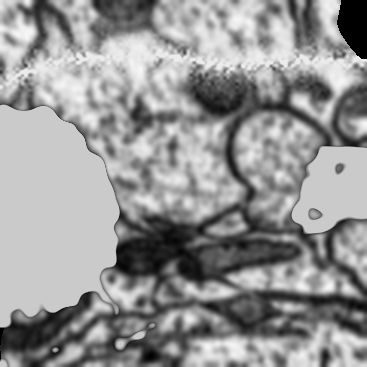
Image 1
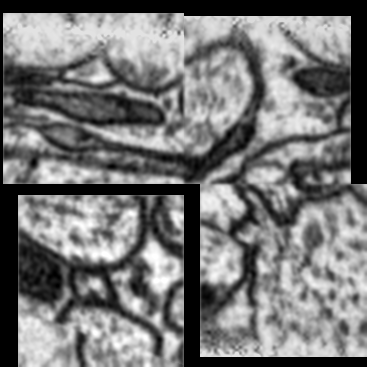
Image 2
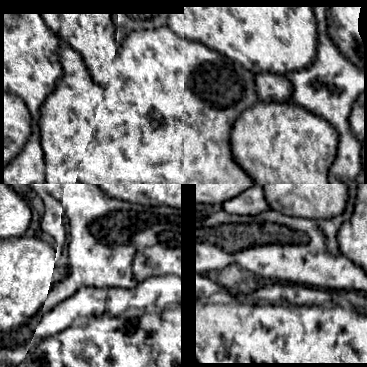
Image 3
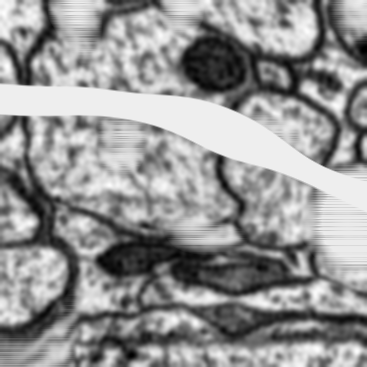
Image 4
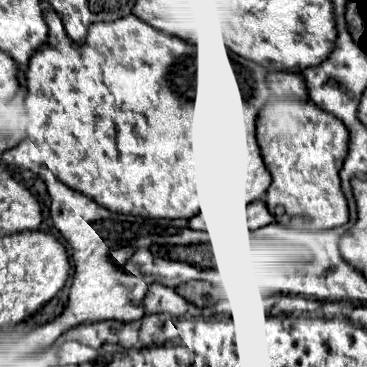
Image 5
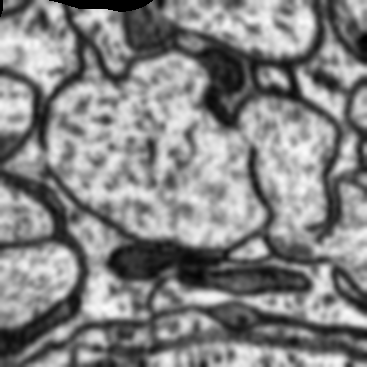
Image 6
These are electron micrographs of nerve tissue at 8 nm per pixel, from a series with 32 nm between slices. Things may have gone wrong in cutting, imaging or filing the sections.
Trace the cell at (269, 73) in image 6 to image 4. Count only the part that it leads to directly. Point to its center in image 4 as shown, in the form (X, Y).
(271, 74)

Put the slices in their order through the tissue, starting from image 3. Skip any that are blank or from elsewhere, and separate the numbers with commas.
3, 1, 4, 6, 5, 2

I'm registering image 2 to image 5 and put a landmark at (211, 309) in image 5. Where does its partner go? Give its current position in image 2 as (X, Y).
(82, 153)

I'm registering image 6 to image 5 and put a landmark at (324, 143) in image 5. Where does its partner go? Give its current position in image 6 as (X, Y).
(315, 142)

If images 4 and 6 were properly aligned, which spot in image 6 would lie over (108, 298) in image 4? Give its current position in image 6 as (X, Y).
(115, 304)

